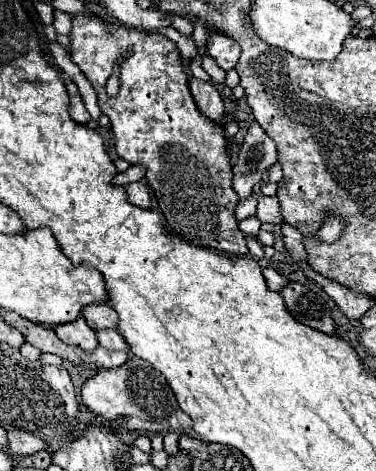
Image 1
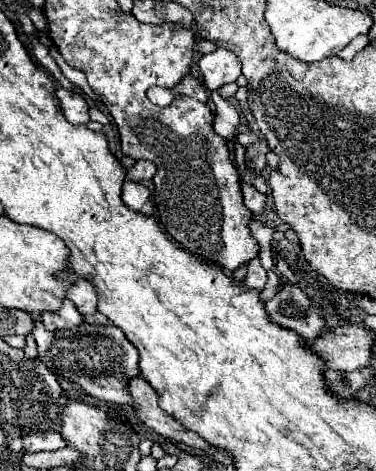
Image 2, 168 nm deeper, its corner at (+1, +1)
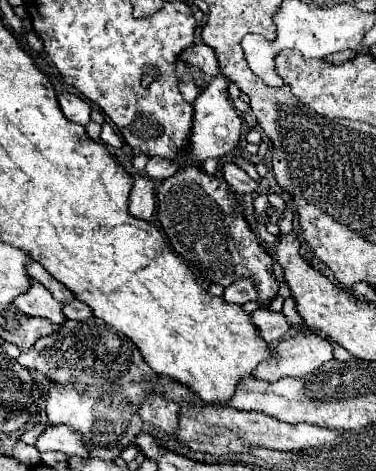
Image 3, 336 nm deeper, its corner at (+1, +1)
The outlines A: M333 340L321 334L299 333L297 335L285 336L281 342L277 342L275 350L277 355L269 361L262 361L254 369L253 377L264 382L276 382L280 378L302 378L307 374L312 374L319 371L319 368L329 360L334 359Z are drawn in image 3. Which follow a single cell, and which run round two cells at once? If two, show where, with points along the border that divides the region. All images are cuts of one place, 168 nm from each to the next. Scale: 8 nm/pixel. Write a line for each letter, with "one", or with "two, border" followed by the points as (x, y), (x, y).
A: one

